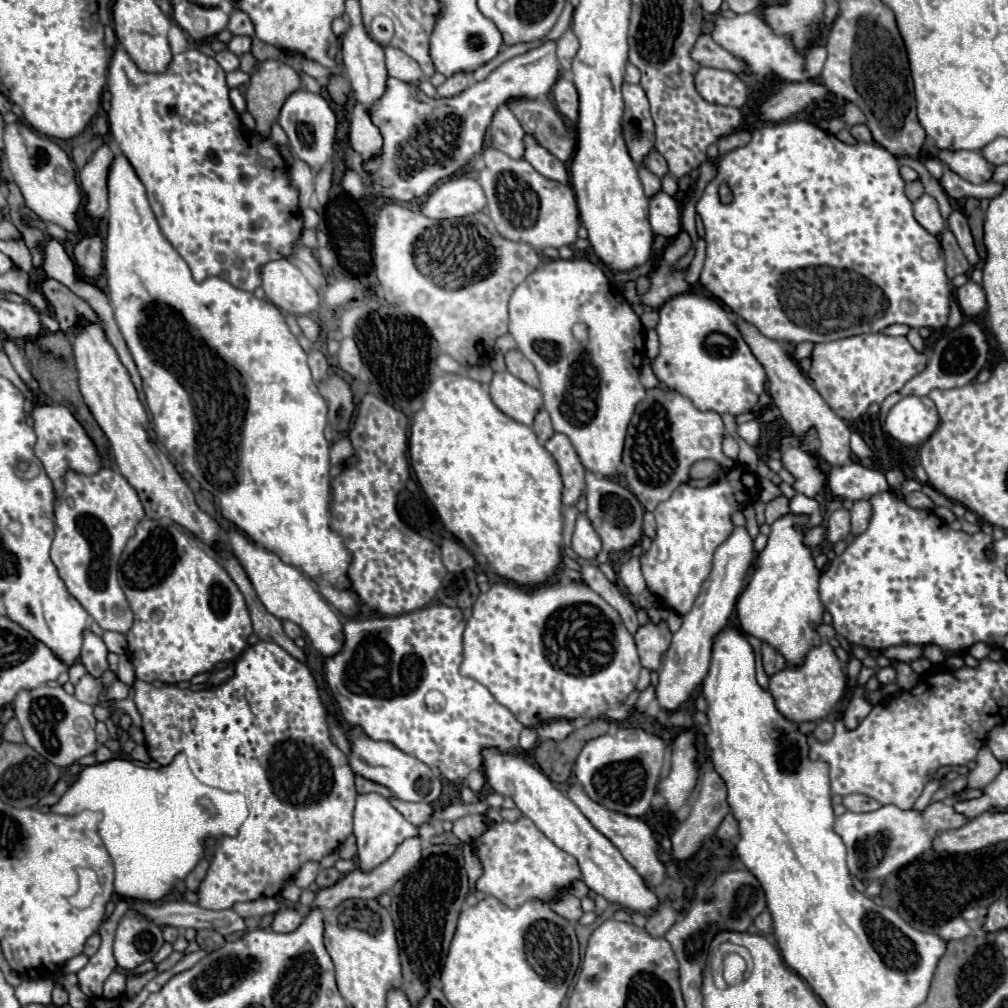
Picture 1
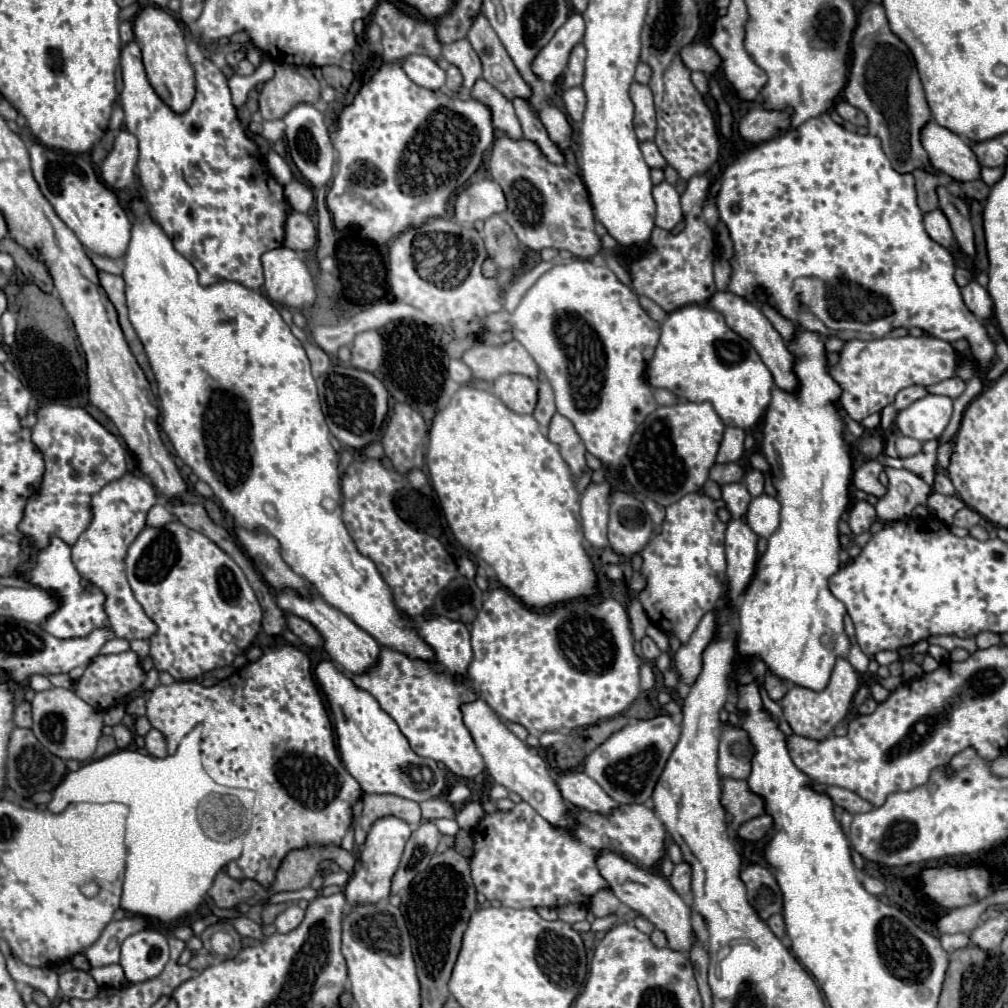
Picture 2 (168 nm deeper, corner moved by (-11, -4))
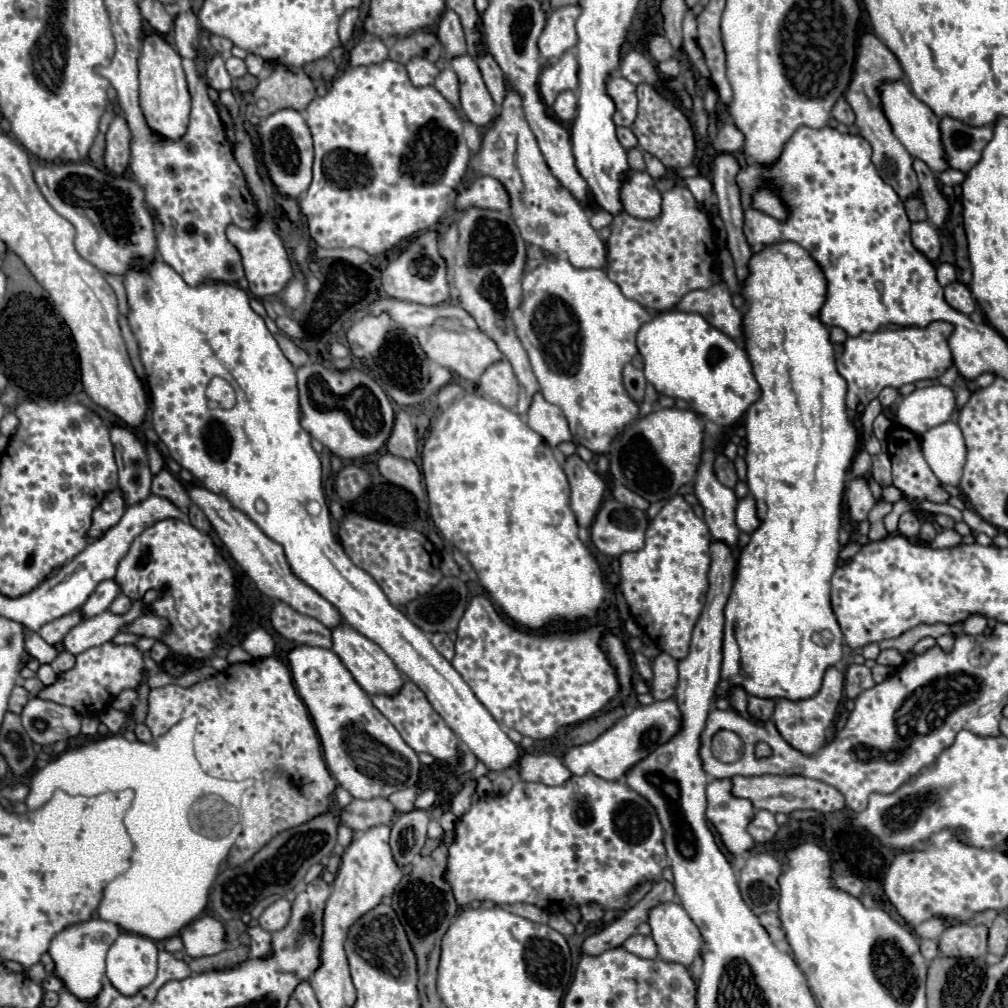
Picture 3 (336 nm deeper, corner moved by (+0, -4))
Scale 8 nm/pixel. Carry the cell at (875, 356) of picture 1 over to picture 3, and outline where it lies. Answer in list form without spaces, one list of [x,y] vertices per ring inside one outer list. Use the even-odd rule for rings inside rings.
[[[932,323],[924,329],[904,327],[886,329],[876,333],[862,333],[860,337],[848,337],[844,343],[844,353],[836,361],[838,373],[848,383],[846,407],[856,409],[858,405],[868,405],[884,387],[902,387],[906,383],[916,383],[920,379],[940,377],[952,365],[952,353],[946,343],[952,331],[950,323]]]

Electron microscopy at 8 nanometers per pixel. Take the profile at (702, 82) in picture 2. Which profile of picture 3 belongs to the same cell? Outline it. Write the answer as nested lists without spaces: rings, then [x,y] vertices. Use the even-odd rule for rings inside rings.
[[[672,59],[672,61],[664,61],[664,63],[658,63],[658,69],[666,75],[666,77],[672,77],[672,79],[676,79],[682,71],[680,71],[680,63],[676,61],[676,59]]]

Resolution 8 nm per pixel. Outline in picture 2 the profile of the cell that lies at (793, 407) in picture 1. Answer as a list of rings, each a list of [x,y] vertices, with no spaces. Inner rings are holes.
[[[717,291],[711,299],[709,299],[709,307],[723,313],[725,321],[727,321],[727,327],[733,329],[735,333],[739,333],[745,341],[749,341],[753,345],[753,349],[759,353],[761,361],[767,365],[767,369],[771,371],[773,379],[775,379],[775,385],[779,389],[785,389],[785,391],[793,391],[797,387],[797,377],[793,373],[793,355],[787,351],[785,347],[785,341],[783,337],[775,331],[775,327],[767,321],[767,317],[761,313],[761,309],[751,303],[749,299],[745,297],[739,297],[731,291]]]

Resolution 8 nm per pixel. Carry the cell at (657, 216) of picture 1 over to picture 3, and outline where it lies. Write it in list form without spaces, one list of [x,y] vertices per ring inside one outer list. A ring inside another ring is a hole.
[[[630,171],[622,185],[624,211],[638,219],[656,219],[662,213],[662,195],[648,173]]]

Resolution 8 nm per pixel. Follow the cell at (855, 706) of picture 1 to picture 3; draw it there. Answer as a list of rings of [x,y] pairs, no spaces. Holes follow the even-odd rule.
[[[850,665],[846,671],[846,697],[848,699],[856,699],[862,691],[870,689],[874,683],[872,679],[872,671],[866,665]]]

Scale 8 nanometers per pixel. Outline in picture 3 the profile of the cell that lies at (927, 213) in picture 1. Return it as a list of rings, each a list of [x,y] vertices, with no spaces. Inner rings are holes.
[[[930,221],[912,223],[912,243],[920,249],[930,261],[936,261],[940,255],[940,237]]]

